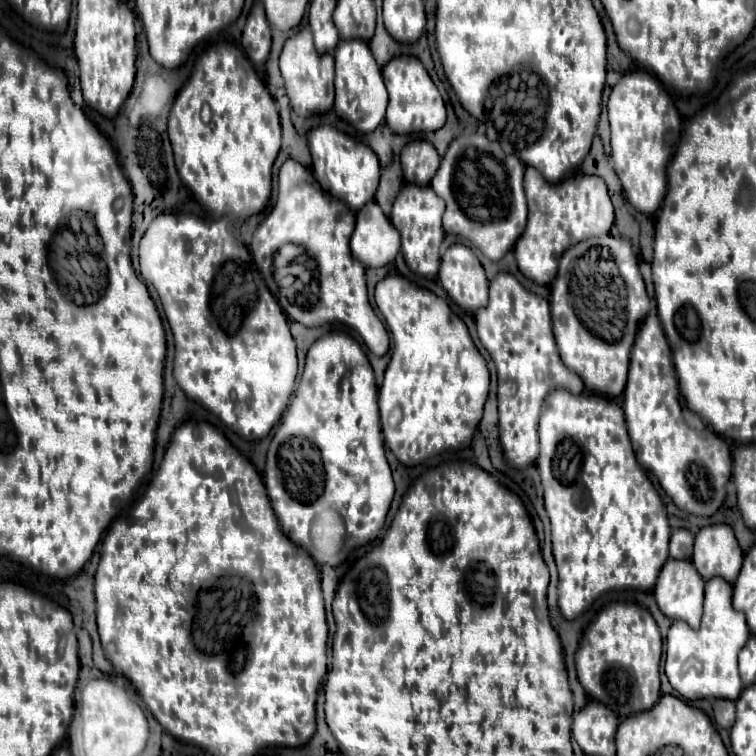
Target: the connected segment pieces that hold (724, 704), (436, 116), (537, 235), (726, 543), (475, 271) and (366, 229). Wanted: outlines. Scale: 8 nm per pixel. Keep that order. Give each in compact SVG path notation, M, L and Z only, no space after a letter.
M716 699L714 701L714 719L720 727L732 727L736 719L736 705L728 699Z
M400 55L392 57L382 67L384 83L388 89L388 109L386 109L386 125L394 133L422 133L422 131L436 131L446 121L446 107L438 87L432 83L428 71L420 63L418 57Z
M526 167L524 191L528 197L528 225L514 245L520 271L540 285L548 285L558 269L560 255L574 243L606 235L614 223L614 207L608 187L598 175L576 175L560 183L550 183L532 167Z
M706 525L696 533L692 563L704 581L718 575L728 583L734 583L740 573L742 559L744 551L740 549L730 525Z
M462 243L450 245L442 257L440 283L450 299L466 311L476 311L488 303L488 279L472 249Z
M368 201L368 205L356 213L356 229L350 247L354 257L366 267L382 267L396 259L400 251L400 233L392 229L390 219L376 201Z

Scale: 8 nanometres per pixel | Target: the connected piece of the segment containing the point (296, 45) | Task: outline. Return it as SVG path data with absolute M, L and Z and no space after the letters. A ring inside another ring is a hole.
M310 27L292 35L280 55L280 71L284 77L284 87L290 97L290 105L302 117L312 113L328 111L334 105L334 65L330 53L316 53Z

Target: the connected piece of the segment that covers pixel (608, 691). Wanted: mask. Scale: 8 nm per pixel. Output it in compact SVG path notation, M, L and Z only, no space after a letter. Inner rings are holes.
M610 603L610 607L606 607L584 631L574 661L586 693L624 719L642 709L650 709L658 701L660 655L660 629L652 613L636 603Z

